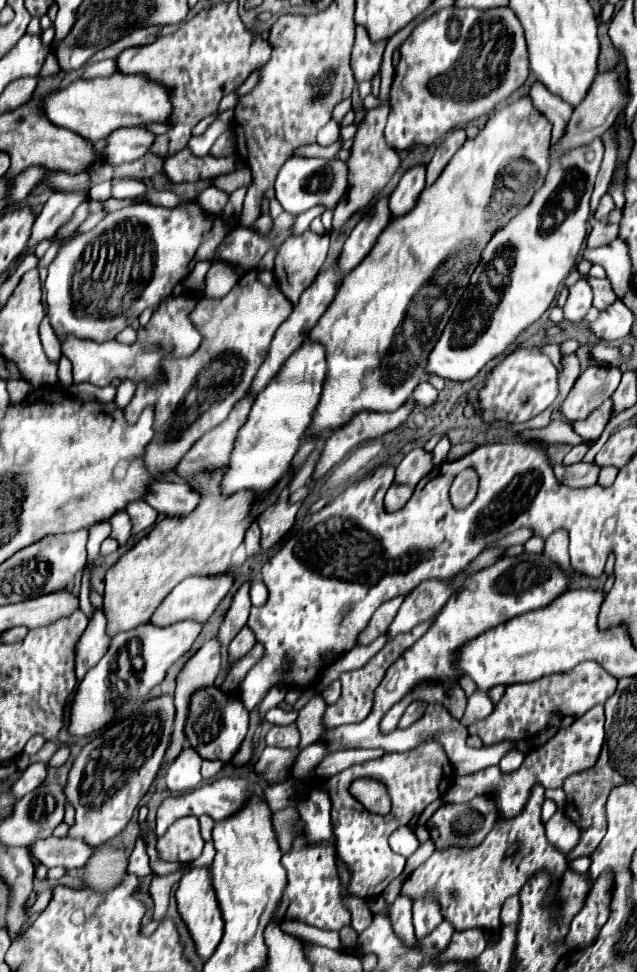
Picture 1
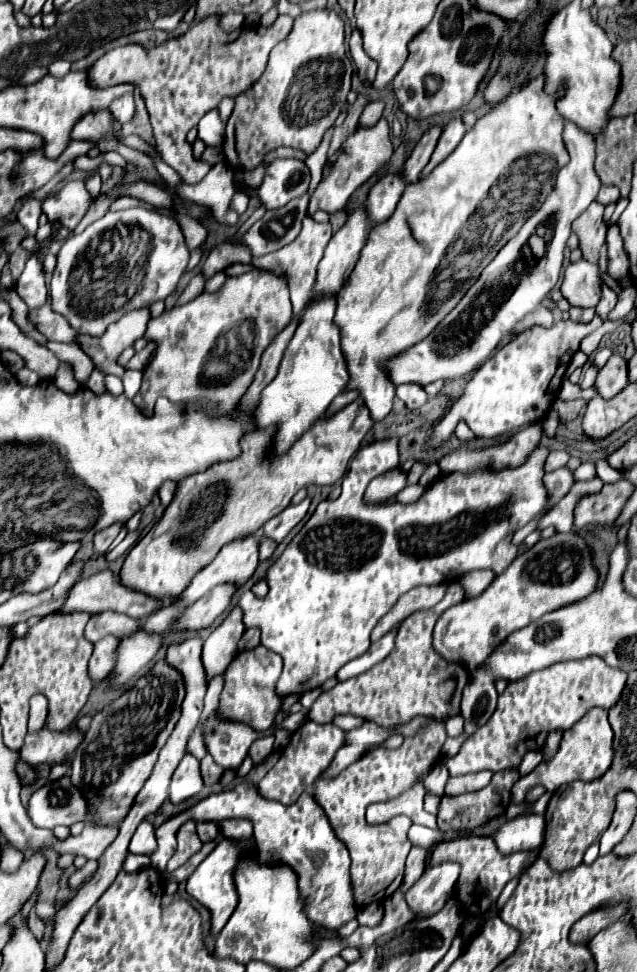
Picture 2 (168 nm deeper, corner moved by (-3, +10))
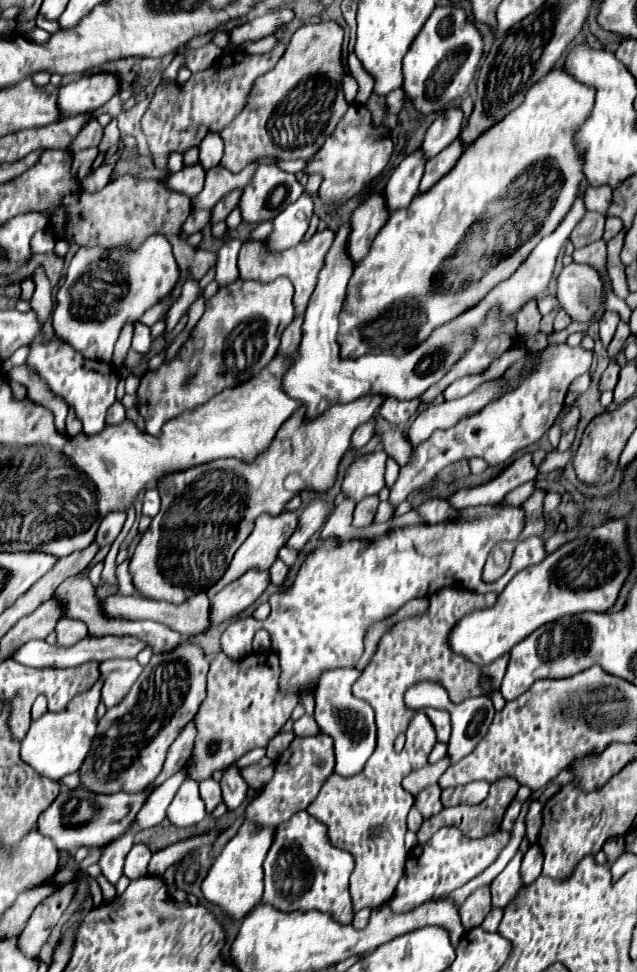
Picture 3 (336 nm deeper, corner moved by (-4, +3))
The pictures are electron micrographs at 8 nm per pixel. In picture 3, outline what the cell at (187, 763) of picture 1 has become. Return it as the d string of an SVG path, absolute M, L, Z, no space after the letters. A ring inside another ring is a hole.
M185 779L185 783L179 787L175 799L169 805L167 817L171 823L179 827L195 825L205 817L205 803L199 797L199 783L193 779Z

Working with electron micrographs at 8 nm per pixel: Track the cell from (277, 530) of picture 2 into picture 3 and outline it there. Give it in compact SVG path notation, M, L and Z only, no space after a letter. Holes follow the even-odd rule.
M315 501L315 503L307 505L307 507L301 511L301 519L299 519L297 531L289 537L287 547L291 547L291 549L301 549L301 547L309 541L309 537L321 527L323 519L329 515L331 509L333 509L333 505L325 505L323 501Z

